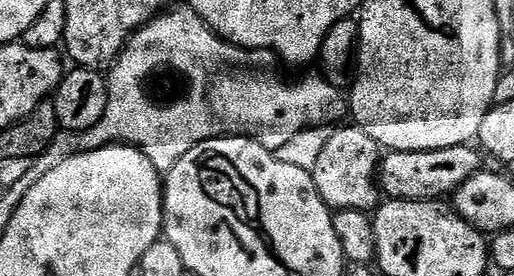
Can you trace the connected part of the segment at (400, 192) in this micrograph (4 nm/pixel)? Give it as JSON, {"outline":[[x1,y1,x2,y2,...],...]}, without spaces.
{"outline":[[466,144,434,151,385,152,378,170,381,194,394,201,434,201,447,198,447,193,448,196,455,194,456,189,466,183,466,179,481,172,481,154,472,148,471,144]]}

